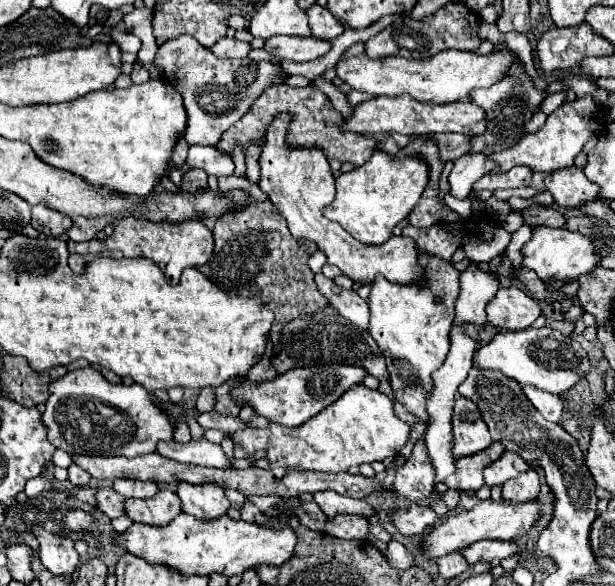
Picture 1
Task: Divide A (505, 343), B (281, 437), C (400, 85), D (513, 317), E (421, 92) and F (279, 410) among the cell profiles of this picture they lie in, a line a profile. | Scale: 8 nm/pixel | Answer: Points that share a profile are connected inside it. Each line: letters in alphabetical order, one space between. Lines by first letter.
A
B
C E
D
F

